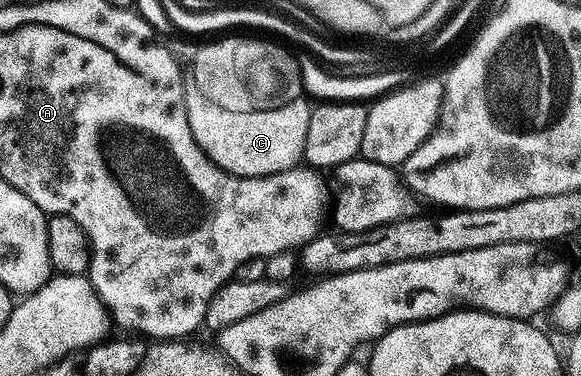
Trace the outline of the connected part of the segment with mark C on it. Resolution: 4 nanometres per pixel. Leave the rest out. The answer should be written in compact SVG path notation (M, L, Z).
M191 83L185 84L184 98L186 99L186 119L190 123L190 131L202 147L202 151L218 168L236 177L265 177L281 173L287 169L297 168L301 164L306 143L306 127L310 127L310 115L313 106L307 100L298 100L288 105L288 108L276 110L271 113L251 112L250 115L242 115L241 112L225 112L225 109L216 108L204 94Z

